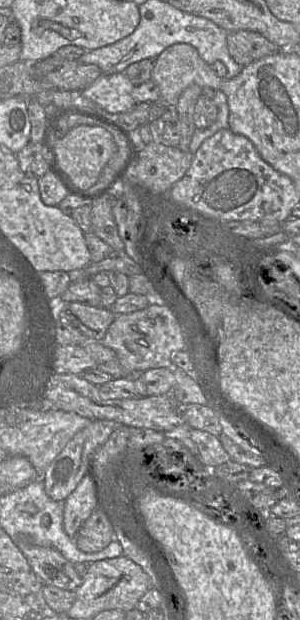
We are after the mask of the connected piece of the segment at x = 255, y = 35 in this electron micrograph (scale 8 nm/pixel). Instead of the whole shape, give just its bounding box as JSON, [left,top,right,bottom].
[227,30,283,67]

